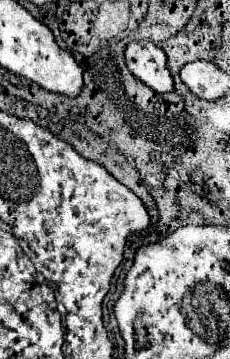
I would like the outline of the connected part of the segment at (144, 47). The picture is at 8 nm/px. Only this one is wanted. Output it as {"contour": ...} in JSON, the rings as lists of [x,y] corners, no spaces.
{"contour":[[[129,42],[125,48],[125,62],[131,74],[139,82],[145,82],[145,86],[151,86],[155,92],[173,90],[173,78],[167,70],[167,56],[153,42]]]}

